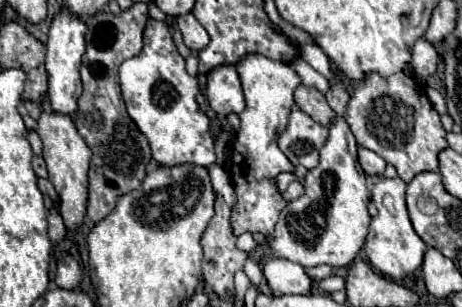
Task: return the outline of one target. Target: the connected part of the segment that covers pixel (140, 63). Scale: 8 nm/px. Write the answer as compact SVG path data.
M147 21L143 35L143 51L119 67L121 91L129 117L139 131L147 137L153 159L159 167L173 165L199 165L211 167L215 163L213 133L209 129L209 117L199 111L195 95L199 83L185 69L185 59L179 55L173 37L163 21Z

